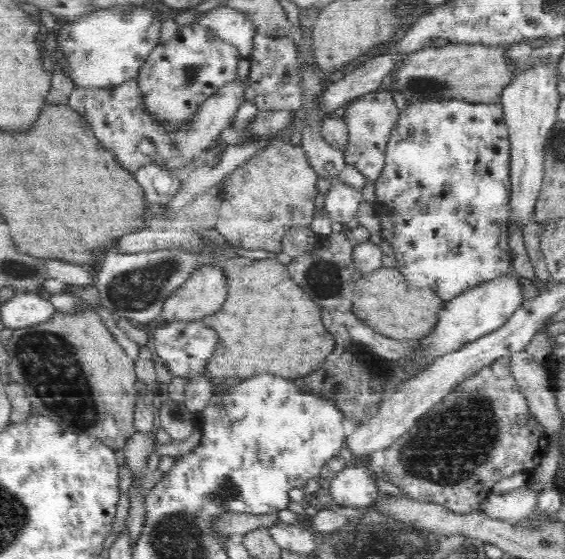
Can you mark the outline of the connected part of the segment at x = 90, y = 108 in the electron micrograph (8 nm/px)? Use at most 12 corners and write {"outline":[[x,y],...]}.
{"outline":[[136,79],[75,86],[67,105],[134,175],[181,168],[229,131],[246,80],[223,85],[186,127],[146,111]]}

